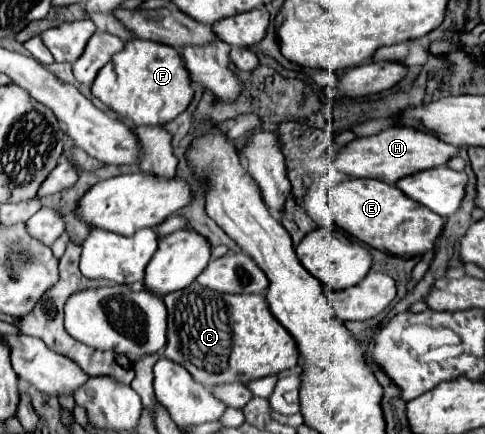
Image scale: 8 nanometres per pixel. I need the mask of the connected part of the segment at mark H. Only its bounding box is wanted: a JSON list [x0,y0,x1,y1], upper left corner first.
[332,126,458,184]

